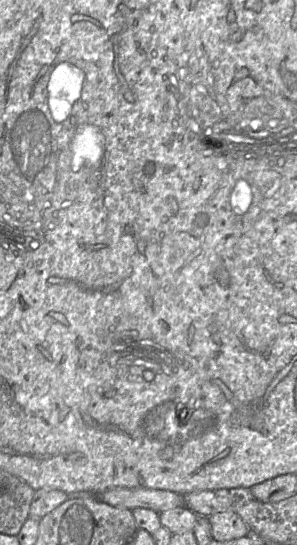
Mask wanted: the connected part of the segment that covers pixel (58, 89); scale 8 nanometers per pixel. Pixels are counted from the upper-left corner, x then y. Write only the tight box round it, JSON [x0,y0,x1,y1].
[48,63,83,118]

